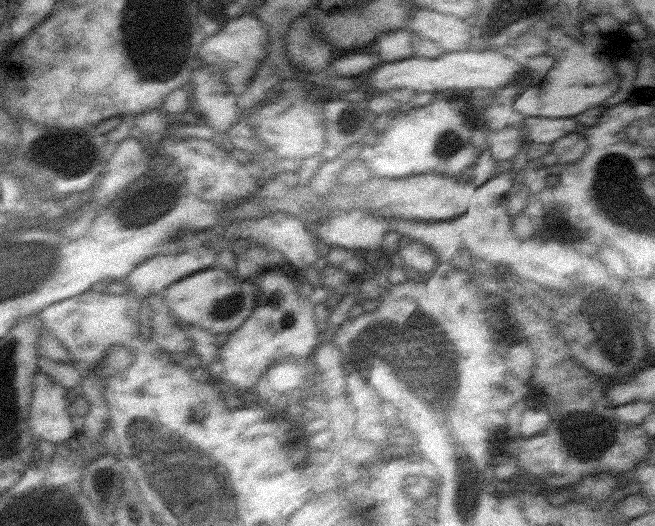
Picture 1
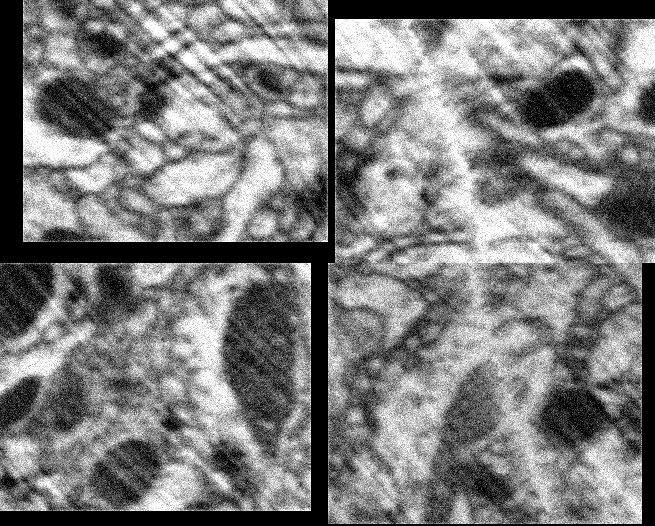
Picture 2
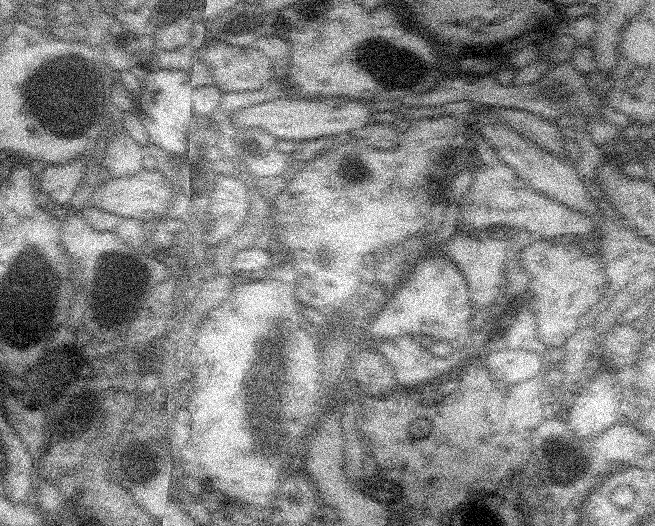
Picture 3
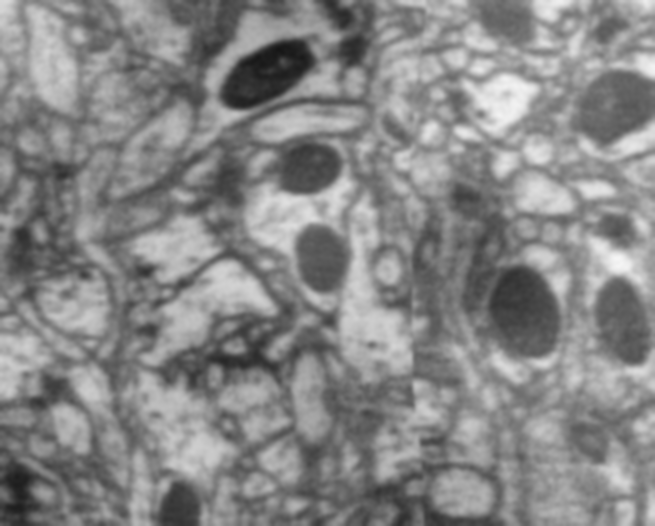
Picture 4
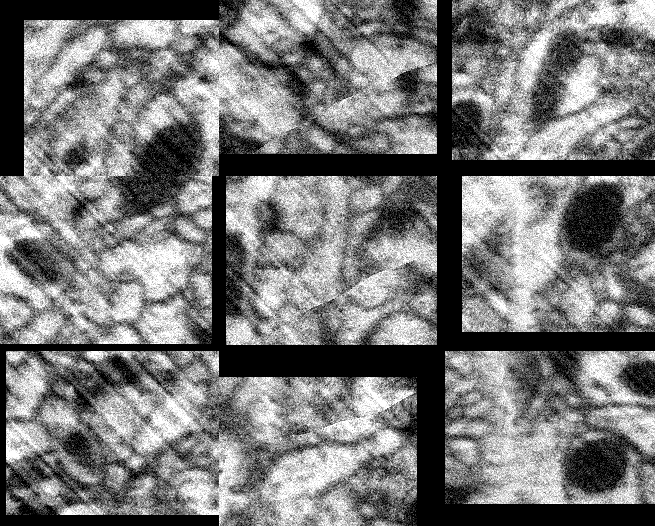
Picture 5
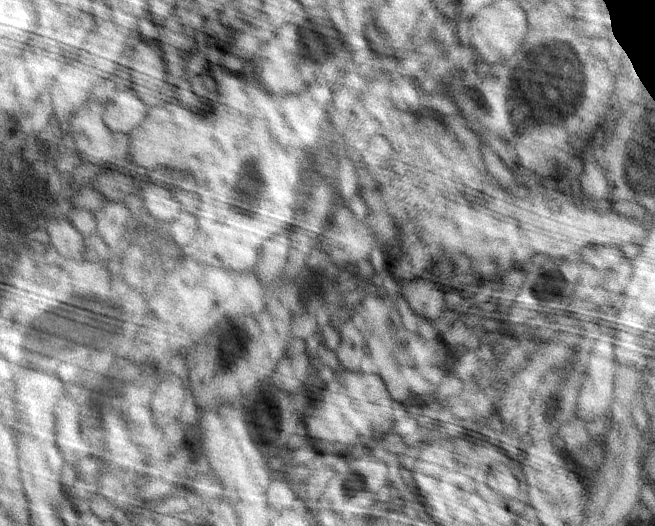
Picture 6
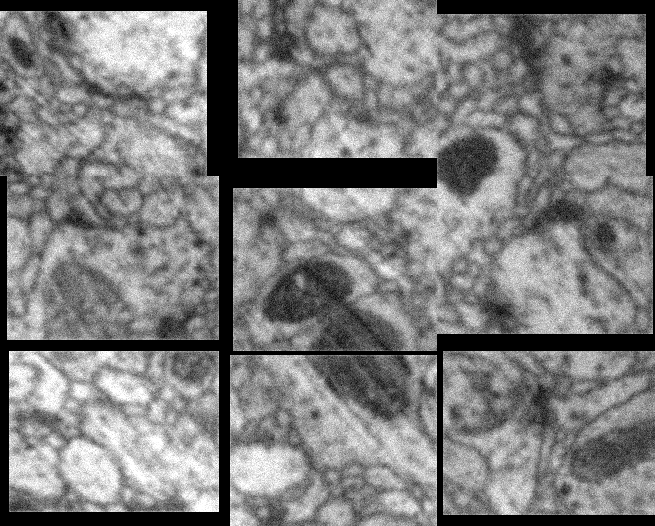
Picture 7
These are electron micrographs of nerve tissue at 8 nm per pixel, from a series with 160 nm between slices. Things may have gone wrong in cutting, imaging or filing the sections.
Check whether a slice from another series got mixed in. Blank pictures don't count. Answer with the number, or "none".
7

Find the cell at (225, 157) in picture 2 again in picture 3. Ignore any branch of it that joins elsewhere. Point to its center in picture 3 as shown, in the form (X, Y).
(142, 197)

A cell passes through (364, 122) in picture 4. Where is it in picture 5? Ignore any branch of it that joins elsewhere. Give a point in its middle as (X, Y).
(653, 432)

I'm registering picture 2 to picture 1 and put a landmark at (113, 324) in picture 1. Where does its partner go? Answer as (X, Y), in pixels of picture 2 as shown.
(534, 271)

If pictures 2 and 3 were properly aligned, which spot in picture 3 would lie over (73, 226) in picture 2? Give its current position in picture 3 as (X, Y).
(42, 231)

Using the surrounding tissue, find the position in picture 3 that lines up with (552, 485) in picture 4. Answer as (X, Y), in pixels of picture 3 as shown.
(105, 480)

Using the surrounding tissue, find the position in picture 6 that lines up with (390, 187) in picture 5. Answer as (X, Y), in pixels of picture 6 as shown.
(350, 50)

